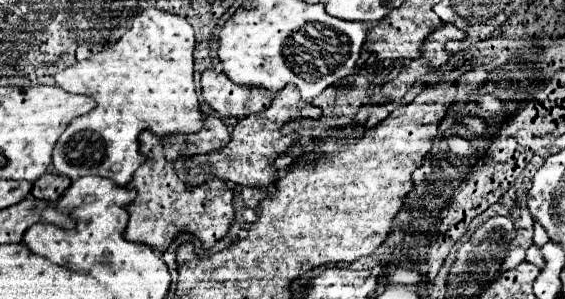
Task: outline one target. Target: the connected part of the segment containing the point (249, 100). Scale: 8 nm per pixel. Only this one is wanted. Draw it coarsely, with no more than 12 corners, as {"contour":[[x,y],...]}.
{"contour":[[225,73],[201,77],[205,103],[223,117],[247,117],[273,95],[237,87]]}

